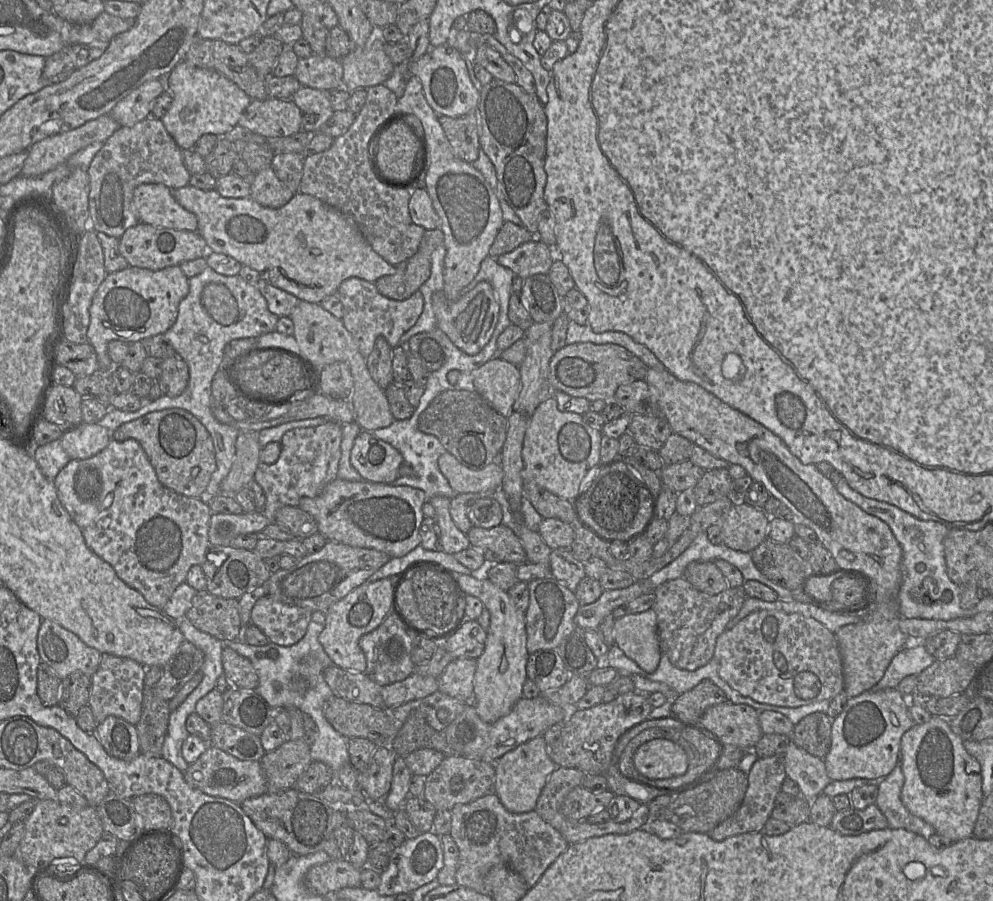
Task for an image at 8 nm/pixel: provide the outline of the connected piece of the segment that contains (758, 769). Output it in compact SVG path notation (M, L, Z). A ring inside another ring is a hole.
M783 755L757 758L747 774L748 786L740 807L708 835L713 840L721 841L738 834L762 831L766 821L771 817L771 813L775 808L775 799L781 791L782 783L786 777Z

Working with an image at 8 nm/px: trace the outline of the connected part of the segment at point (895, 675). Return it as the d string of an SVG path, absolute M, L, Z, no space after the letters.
M921 641L910 644L892 659L881 680L868 691L896 688L903 678L919 675L935 660L935 657L926 650Z

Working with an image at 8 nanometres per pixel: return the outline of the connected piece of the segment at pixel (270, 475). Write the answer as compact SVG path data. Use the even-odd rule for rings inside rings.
M334 421L315 427L292 429L283 435L277 461L273 464L260 462L253 478L265 493L266 502L262 512L271 522L278 509L284 506L296 507L303 497L316 497L337 478L341 441L342 425Z

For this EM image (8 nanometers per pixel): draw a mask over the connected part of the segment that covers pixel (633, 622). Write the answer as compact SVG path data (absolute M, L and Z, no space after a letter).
M654 610L629 613L614 620L615 644L647 673L654 672L660 661L661 649L657 636Z

